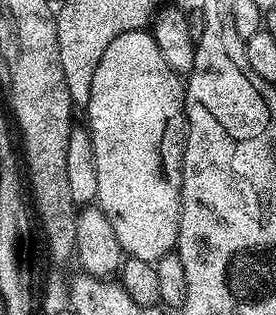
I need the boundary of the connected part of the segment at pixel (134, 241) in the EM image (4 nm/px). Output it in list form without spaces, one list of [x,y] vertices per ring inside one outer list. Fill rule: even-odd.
[[[148,31],[119,34],[113,38],[107,50],[103,50],[103,58],[99,58],[99,66],[95,66],[95,78],[91,78],[91,94],[87,111],[89,111],[89,121],[87,121],[89,136],[93,139],[95,146],[95,174],[99,181],[96,203],[103,210],[103,214],[107,214],[107,222],[111,222],[111,230],[115,230],[115,238],[119,240],[119,246],[126,257],[134,256],[156,262],[159,258],[163,258],[163,254],[174,251],[177,246],[181,221],[181,153],[185,147],[187,121],[182,77],[175,70],[171,70],[171,66],[167,66],[163,54],[159,54],[159,46],[155,38]]]

